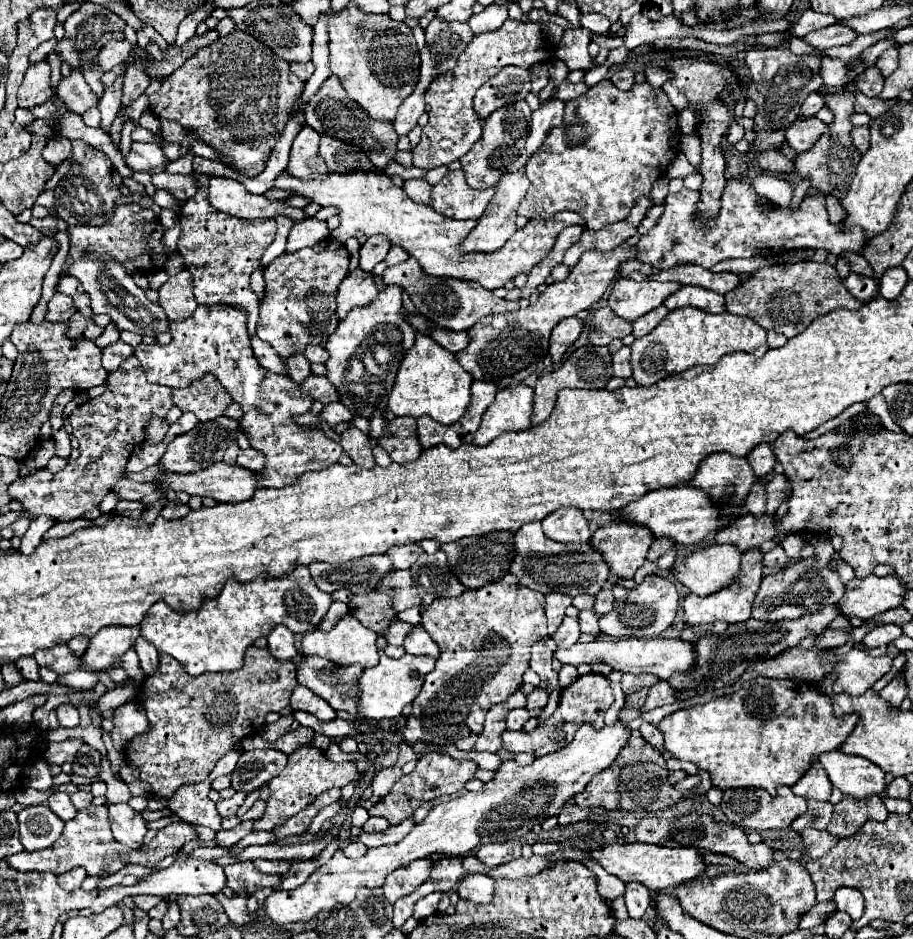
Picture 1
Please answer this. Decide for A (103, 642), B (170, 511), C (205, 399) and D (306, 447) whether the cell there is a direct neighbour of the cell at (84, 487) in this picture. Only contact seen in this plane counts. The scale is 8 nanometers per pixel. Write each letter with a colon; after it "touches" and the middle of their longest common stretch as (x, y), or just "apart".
A: apart
B: apart
C: touches (171, 397)
D: touches (146, 377)

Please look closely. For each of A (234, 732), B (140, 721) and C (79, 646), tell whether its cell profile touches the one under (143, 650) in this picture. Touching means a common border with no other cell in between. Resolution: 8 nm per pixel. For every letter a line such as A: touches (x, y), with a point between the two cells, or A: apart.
A: touches (157, 666)
B: apart
C: apart

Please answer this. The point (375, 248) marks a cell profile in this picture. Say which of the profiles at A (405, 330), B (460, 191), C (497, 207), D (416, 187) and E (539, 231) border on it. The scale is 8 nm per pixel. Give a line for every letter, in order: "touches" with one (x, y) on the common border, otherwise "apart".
A: apart
B: apart
C: apart
D: apart
E: touches (381, 235)

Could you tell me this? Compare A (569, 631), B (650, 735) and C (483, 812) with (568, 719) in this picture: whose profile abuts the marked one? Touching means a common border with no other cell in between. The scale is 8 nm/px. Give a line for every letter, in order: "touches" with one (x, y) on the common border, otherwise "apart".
A: apart
B: apart
C: touches (573, 738)

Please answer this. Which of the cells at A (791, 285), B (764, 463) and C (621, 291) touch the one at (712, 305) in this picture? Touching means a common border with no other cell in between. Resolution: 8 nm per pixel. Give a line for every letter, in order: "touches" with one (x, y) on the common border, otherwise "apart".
A: touches (724, 304)
B: apart
C: touches (671, 295)

